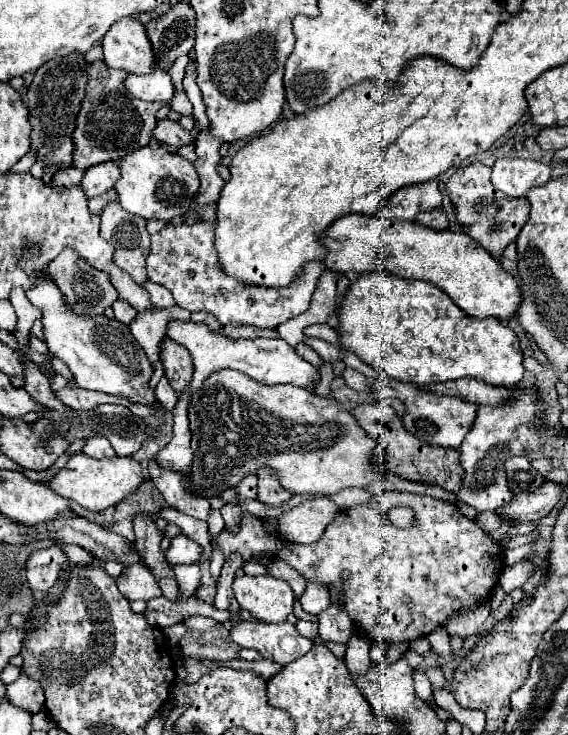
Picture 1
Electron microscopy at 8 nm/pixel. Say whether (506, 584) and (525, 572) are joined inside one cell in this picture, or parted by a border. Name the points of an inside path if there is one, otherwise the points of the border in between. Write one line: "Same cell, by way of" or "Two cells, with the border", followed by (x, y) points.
Same cell, by way of (515, 578)

